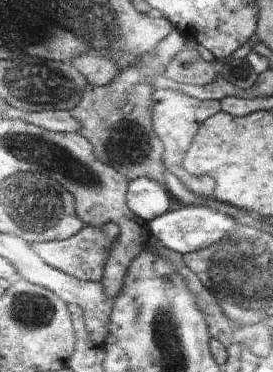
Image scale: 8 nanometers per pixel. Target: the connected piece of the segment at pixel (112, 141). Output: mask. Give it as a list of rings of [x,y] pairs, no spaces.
[[[179,30],[169,31],[158,43],[155,55],[149,62],[141,60],[121,71],[121,74],[107,86],[85,84],[77,106],[71,110],[79,122],[79,132],[92,145],[94,160],[104,166],[111,166],[128,180],[146,177],[166,188],[166,169],[162,160],[164,147],[152,130],[153,94],[152,81],[165,74],[169,62],[185,47],[185,38]]]

